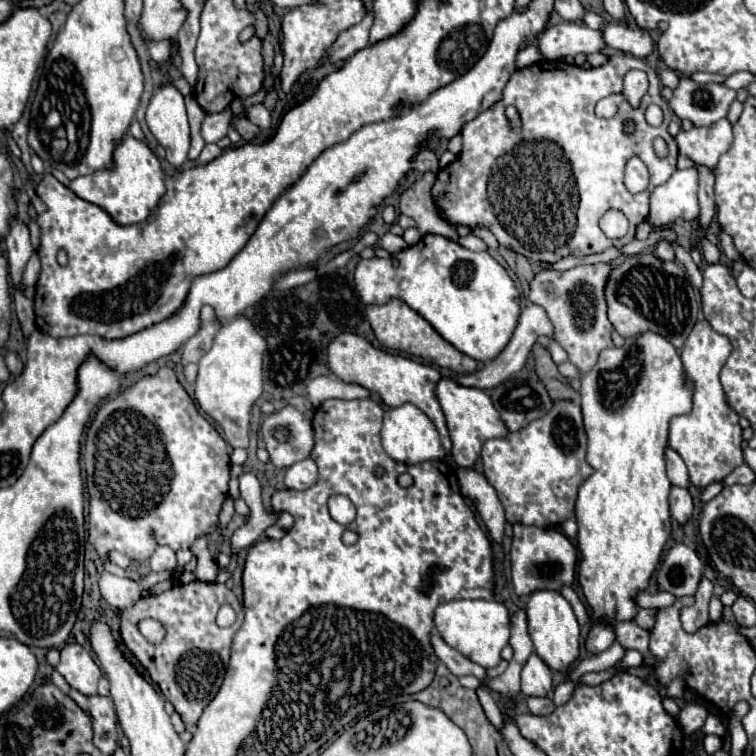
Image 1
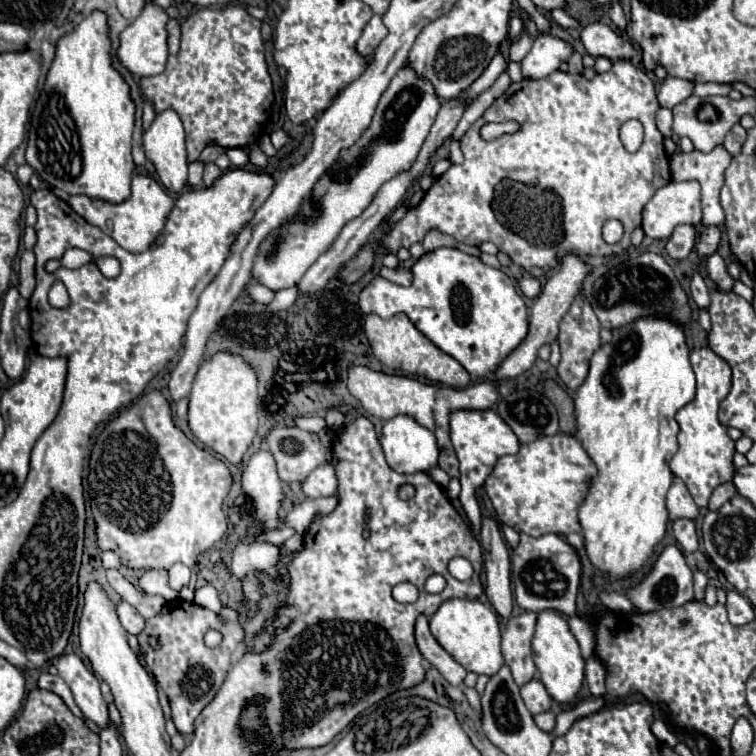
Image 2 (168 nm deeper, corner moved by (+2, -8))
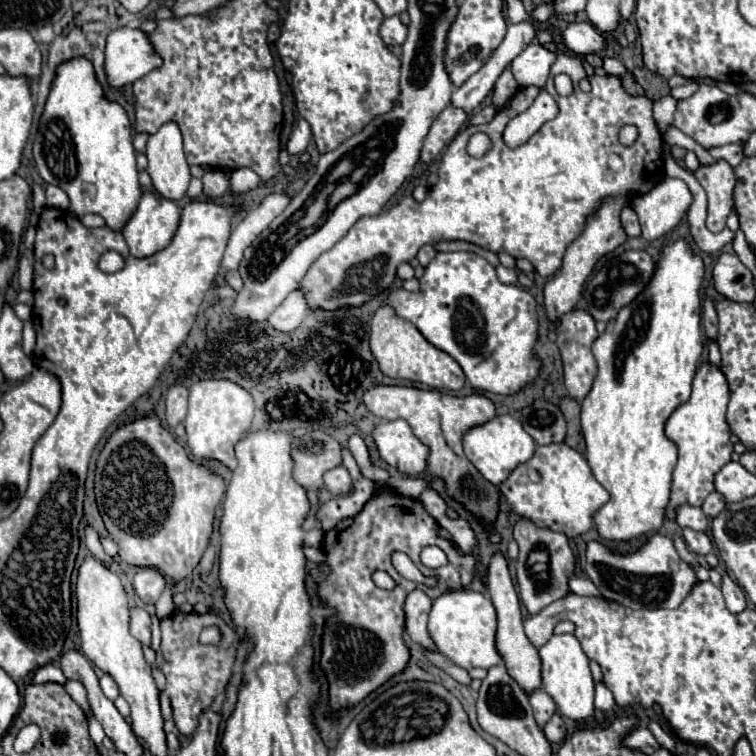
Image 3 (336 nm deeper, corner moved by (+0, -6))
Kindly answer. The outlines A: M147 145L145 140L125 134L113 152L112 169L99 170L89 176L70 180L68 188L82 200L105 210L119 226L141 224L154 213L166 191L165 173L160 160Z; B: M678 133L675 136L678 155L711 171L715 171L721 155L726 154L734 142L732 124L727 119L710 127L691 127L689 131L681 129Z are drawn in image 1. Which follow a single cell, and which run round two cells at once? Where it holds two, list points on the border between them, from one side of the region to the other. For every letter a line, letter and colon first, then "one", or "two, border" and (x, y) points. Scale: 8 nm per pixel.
A: one
B: one

